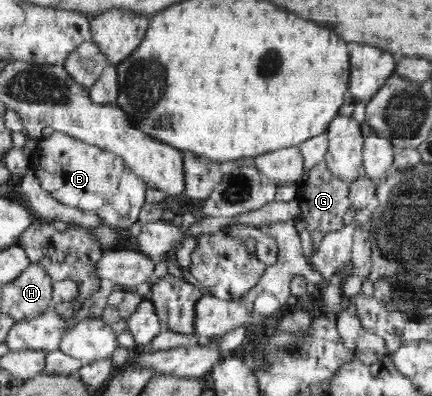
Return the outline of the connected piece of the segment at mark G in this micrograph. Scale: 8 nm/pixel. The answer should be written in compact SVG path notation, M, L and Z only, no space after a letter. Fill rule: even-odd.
M321 161L317 166L302 174L298 180L298 187L296 200L300 206L300 215L306 222L306 230L312 237L316 252L325 235L330 231L341 229L346 224L343 217L351 206L349 197L347 197L350 184L340 181L339 178L332 175L327 169L327 165Z

